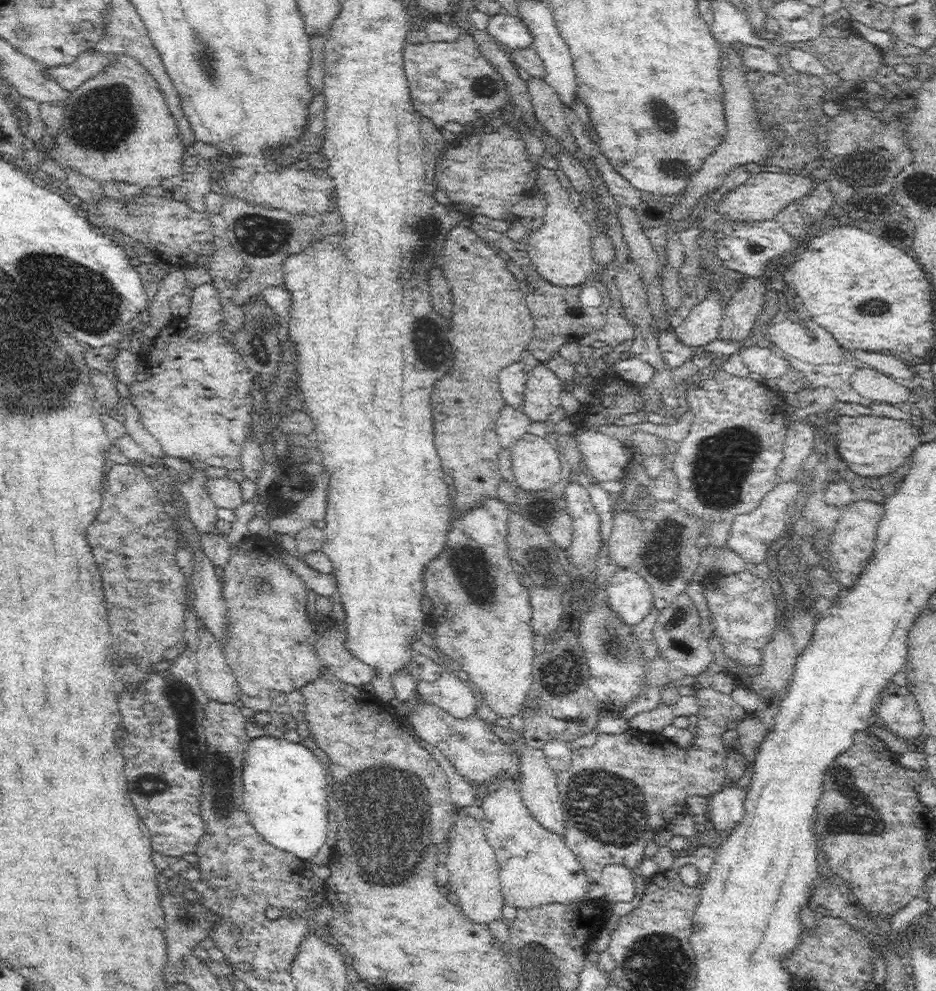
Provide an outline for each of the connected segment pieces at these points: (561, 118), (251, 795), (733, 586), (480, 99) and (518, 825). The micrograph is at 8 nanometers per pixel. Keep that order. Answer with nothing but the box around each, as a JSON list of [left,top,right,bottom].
[[526,75,578,151],[244,736,330,860],[702,568,776,668],[402,34,509,128],[479,785,587,908]]

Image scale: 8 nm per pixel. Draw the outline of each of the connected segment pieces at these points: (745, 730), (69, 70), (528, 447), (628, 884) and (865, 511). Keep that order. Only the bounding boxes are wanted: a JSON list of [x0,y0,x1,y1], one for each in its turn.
[[736,712,768,763],[43,51,109,92],[511,434,567,491],[599,865,635,902],[826,496,885,587]]

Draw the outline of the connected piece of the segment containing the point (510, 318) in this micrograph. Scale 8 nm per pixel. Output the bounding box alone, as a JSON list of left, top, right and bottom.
[430,224,534,514]

